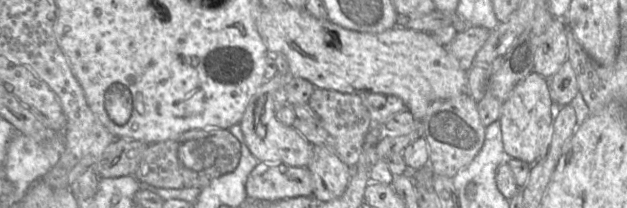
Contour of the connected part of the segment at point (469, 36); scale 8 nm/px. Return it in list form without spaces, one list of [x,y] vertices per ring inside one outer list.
[[[471,26],[466,31],[457,33],[455,38],[445,47],[455,56],[464,70],[469,70],[474,64],[477,52],[489,38],[491,30],[481,26]]]

